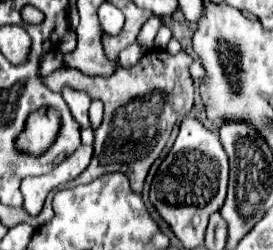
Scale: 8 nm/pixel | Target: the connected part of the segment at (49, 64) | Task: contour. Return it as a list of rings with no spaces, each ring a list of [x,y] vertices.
[[[50,51],[48,57],[44,57],[44,61],[42,61],[42,65],[40,65],[40,75],[42,75],[42,77],[48,77],[48,75],[54,73],[56,69],[60,69],[60,65],[64,65],[64,63],[62,63],[62,53],[60,53],[60,51]]]

